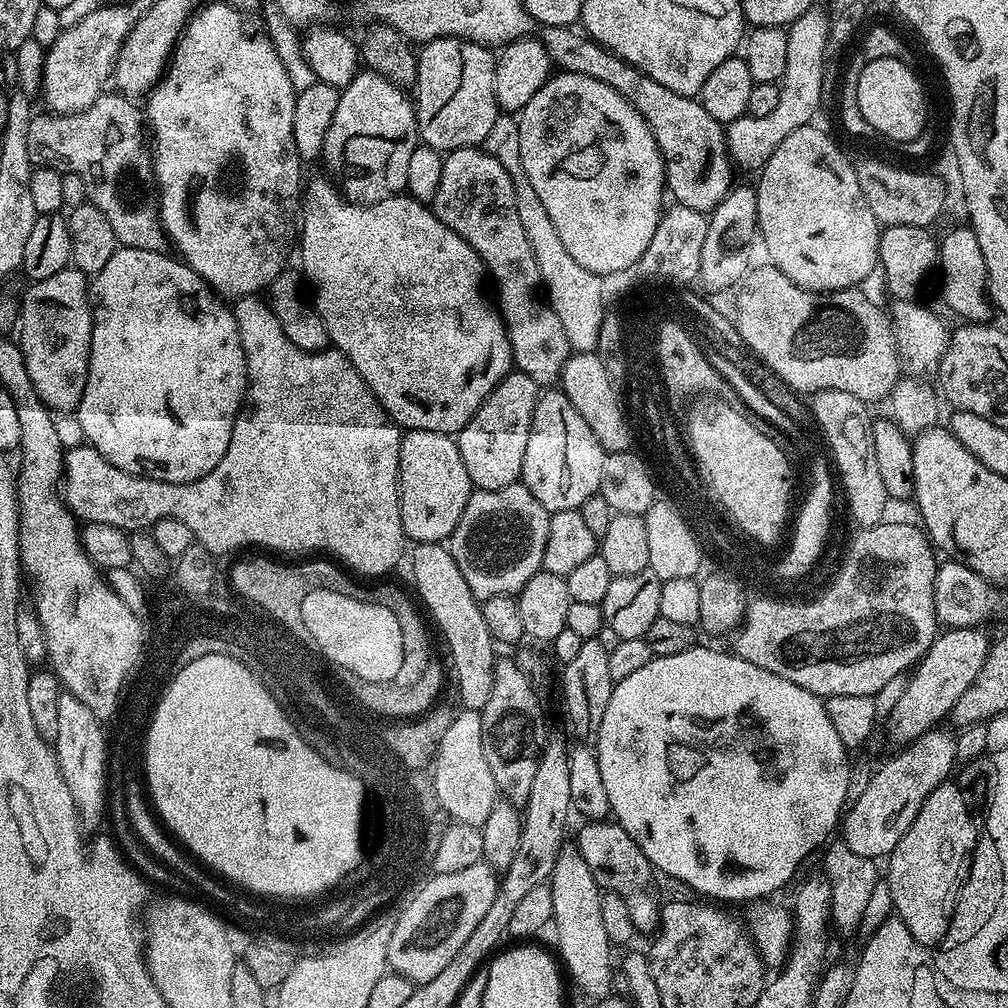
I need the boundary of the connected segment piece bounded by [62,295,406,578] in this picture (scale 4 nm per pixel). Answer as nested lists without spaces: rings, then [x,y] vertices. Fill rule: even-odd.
[[[259,295],[239,297],[232,308],[232,317],[236,319],[242,350],[248,363],[248,390],[244,394],[244,407],[236,415],[234,430],[230,434],[230,446],[226,446],[226,454],[222,454],[222,462],[218,462],[218,466],[214,466],[214,470],[210,470],[206,478],[198,478],[189,484],[175,484],[126,474],[118,470],[118,466],[106,462],[106,458],[102,458],[102,454],[98,454],[98,450],[94,450],[91,446],[69,447],[64,457],[62,477],[62,499],[68,505],[69,512],[81,521],[106,522],[110,526],[124,529],[129,534],[151,529],[152,525],[157,524],[162,518],[178,518],[178,522],[186,522],[186,526],[190,526],[193,541],[213,554],[232,552],[235,548],[246,547],[247,544],[257,544],[260,548],[273,548],[276,552],[310,552],[306,554],[333,552],[337,557],[332,556],[337,561],[345,560],[340,562],[347,565],[353,573],[361,572],[361,574],[356,573],[361,577],[380,578],[378,576],[390,571],[399,562],[400,555],[404,552],[404,544],[406,545],[400,513],[400,437],[402,435],[400,425],[390,419],[382,405],[376,401],[374,393],[368,389],[366,382],[358,374],[358,370],[354,370],[352,363],[341,352],[298,350],[298,346],[294,346],[294,342],[290,342],[290,338],[282,334],[282,326],[267,299]]]

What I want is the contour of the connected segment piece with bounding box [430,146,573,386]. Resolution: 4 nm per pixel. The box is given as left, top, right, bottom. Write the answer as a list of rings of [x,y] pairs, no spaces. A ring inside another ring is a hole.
[[[483,147],[455,148],[444,156],[442,182],[438,182],[438,194],[432,199],[430,207],[432,213],[443,224],[450,226],[454,234],[458,234],[480,255],[480,261],[484,264],[491,283],[492,280],[496,283],[496,296],[500,299],[498,311],[503,319],[504,328],[508,331],[513,365],[530,378],[534,378],[538,385],[555,385],[573,350],[570,338],[566,338],[566,330],[562,330],[562,322],[558,322],[558,314],[554,314],[554,310],[542,295],[538,258],[534,258],[530,238],[526,238],[526,230],[518,218],[514,182],[510,174],[506,174],[506,166],[502,166],[498,158],[485,152]]]

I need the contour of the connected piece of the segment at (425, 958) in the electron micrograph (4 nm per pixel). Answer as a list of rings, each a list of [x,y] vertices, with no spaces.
[[[487,862],[466,866],[466,870],[444,872],[444,879],[419,885],[413,891],[416,893],[412,901],[396,916],[394,934],[390,934],[389,969],[416,986],[430,982],[430,978],[446,970],[450,958],[466,946],[466,938],[474,934],[486,910],[490,910],[497,887],[497,873]]]

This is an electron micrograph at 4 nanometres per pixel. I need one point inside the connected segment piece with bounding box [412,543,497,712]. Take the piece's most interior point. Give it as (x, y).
(439, 582)

